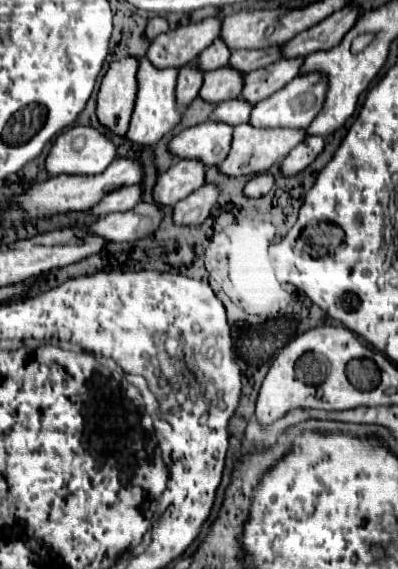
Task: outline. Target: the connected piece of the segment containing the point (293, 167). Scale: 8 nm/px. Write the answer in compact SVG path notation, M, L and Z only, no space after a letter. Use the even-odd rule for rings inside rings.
M307 136L305 142L301 142L297 148L293 148L293 152L289 152L289 156L281 162L283 174L297 174L303 168L307 168L321 154L323 146L325 146L325 138Z

